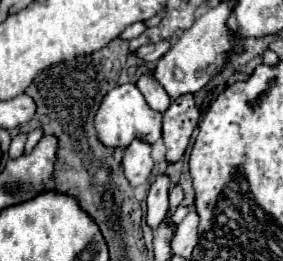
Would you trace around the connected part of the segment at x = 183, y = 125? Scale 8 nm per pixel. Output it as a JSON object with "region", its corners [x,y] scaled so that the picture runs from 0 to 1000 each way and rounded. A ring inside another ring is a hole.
{"region":[[[650,360],[622,375],[601,414],[580,429],[580,490],[572,490],[572,544],[587,559],[587,613],[629,621],[678,529],[678,506],[700,475],[707,421],[686,398],[678,360]]]}

